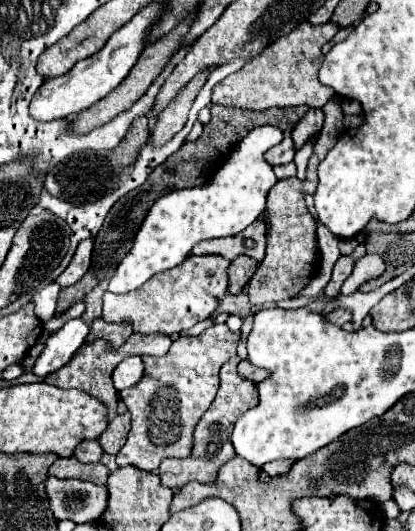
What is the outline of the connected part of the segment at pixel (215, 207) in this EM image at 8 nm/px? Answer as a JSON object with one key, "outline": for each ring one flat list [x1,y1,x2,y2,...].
{"outline":[[257,127,237,143,229,161,209,183,191,189,177,189,159,197,137,231,129,255,115,269,111,293,129,293,155,273,183,263,199,241,237,235,257,221,261,213,265,213,269,189,277,183,273,167,265,161,265,151,279,144,283,137,283,131,277,127]]}

